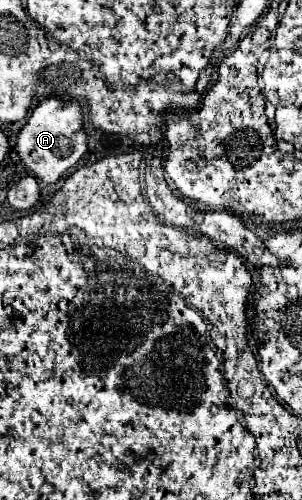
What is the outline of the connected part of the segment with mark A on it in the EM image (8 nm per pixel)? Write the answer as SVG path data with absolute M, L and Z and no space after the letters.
M56 96L42 100L18 134L20 158L34 172L34 176L46 184L54 184L86 154L86 150L88 138L84 132L82 104L78 100L60 100Z

